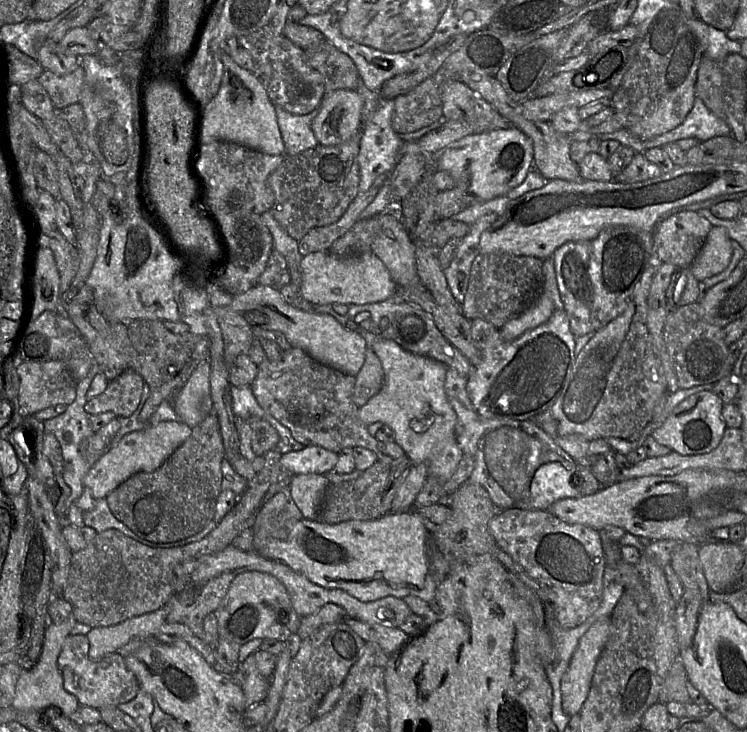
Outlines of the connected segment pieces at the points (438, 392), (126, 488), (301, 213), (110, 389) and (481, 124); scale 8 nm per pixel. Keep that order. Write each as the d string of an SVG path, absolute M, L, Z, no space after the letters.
M378 339L372 343L371 348L381 361L384 381L379 392L365 405L359 407L359 419L366 426L375 422L390 426L394 431L394 441L405 451L412 464L425 463L428 467L428 476L433 476L445 484L454 475L465 455L456 439L457 415L445 392L447 367L435 359L403 349L392 339Z
M212 411L192 428L191 435L157 470L138 472L110 492L105 497L108 507L116 519L145 540L167 543L193 536L214 519L218 497L222 491L223 458L224 445L220 425L216 414Z
M361 131L338 145L318 144L295 155L283 155L282 163L267 180L274 194L274 204L270 211L292 238L298 241L313 228L335 223L357 196L360 141Z
M126 369L115 379L108 381L101 394L87 400L85 411L89 415L112 412L117 417L129 417L138 408L143 388L142 376L132 369Z
M446 81L441 87L441 99L444 119L465 122L474 133L513 126L461 81Z

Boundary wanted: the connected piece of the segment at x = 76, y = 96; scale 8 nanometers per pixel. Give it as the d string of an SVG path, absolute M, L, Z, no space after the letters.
M81 66L66 75L44 70L38 81L45 88L55 109L78 103L85 85L85 72Z

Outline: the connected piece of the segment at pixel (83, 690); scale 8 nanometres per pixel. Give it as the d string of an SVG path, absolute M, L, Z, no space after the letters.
M70 634L64 641L58 656L58 668L63 677L63 686L73 694L81 706L96 709L115 706L134 699L140 690L135 674L127 667L125 658L119 653L111 653L98 661L89 659L89 640L86 635Z

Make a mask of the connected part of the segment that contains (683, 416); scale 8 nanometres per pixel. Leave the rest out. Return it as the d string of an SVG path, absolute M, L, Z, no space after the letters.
M710 390L694 393L681 401L651 436L681 455L709 453L719 445L727 427L722 418L722 407L722 400Z

